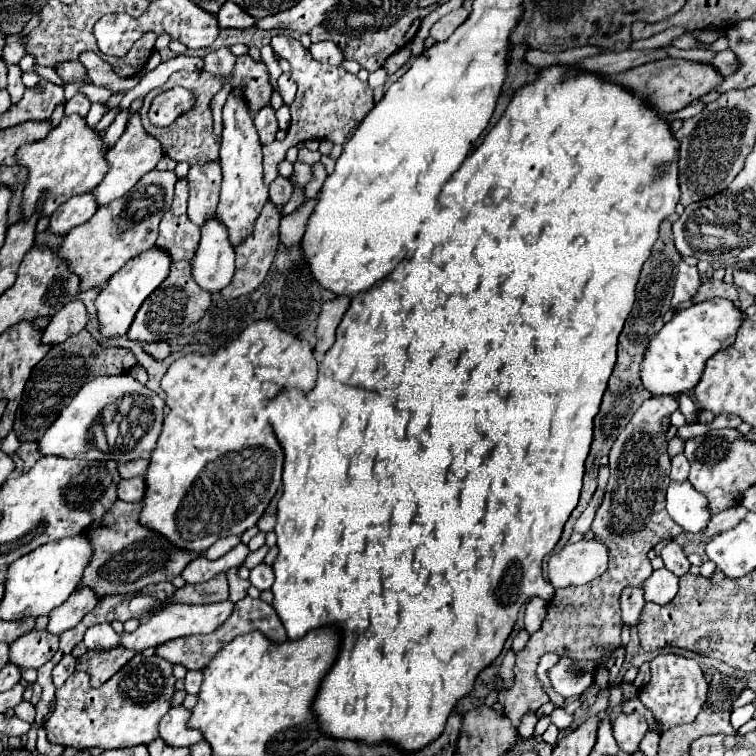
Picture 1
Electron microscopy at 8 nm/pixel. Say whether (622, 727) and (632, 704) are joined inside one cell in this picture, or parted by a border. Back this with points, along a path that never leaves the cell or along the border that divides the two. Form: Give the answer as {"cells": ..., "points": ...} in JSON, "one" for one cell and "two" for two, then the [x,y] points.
{"cells":"two","points":[[620,712],[622,714],[627,715],[642,715],[647,720],[648,730]]}

